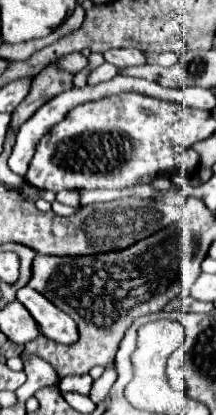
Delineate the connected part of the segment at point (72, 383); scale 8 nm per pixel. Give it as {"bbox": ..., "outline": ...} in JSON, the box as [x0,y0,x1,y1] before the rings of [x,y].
{"bbox":[60,374,92,396],"outline":[[[86,374],[86,376],[66,376],[60,380],[60,392],[66,394],[66,392],[78,392],[82,396],[88,396],[90,394],[90,386],[92,386],[92,378]]]}

